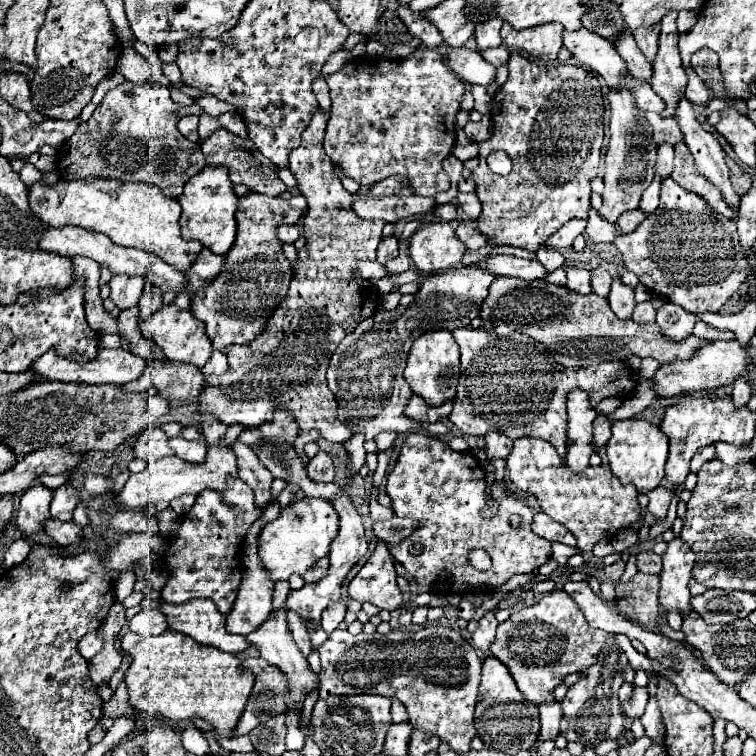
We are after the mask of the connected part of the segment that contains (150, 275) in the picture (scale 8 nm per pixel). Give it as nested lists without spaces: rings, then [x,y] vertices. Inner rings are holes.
[[[60,227],[60,229],[46,229],[40,249],[44,251],[54,251],[58,255],[70,257],[70,255],[82,255],[98,265],[106,267],[112,271],[112,275],[140,275],[146,277],[150,283],[154,283],[160,291],[174,291],[174,293],[184,293],[186,291],[186,275],[180,271],[174,271],[166,261],[158,259],[158,255],[150,255],[146,251],[138,251],[136,248],[118,247],[116,243],[110,243],[106,235],[94,233],[94,231],[82,231],[76,227]]]

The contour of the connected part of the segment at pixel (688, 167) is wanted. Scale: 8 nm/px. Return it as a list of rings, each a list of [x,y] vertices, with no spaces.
[[[682,141],[674,145],[674,171],[672,171],[672,179],[680,187],[684,187],[684,189],[688,189],[688,191],[692,191],[696,195],[700,195],[712,207],[712,211],[716,211],[716,213],[732,219],[734,211],[730,211],[730,207],[724,203],[720,191],[710,181],[706,181],[706,177],[702,177],[696,171],[694,159],[692,159],[688,147]]]

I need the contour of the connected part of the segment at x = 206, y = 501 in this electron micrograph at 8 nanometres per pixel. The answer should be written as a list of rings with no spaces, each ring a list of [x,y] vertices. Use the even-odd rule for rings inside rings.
[[[230,477],[224,491],[202,491],[192,509],[182,515],[178,535],[168,539],[168,549],[164,553],[168,581],[162,589],[162,599],[180,605],[196,597],[206,597],[212,599],[226,615],[236,599],[242,579],[240,549],[244,537],[252,523],[262,517],[262,513],[264,507],[254,503],[254,491],[240,477]]]

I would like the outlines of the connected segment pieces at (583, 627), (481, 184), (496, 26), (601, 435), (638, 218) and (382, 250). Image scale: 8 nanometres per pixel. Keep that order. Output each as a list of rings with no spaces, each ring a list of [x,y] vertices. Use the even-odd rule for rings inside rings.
[[[552,591],[552,593],[546,593],[538,603],[534,603],[530,607],[518,605],[512,611],[512,615],[498,625],[496,639],[490,645],[490,653],[508,667],[508,671],[514,677],[520,693],[530,703],[534,703],[534,705],[556,703],[554,689],[564,681],[566,675],[570,675],[574,671],[582,671],[582,669],[598,663],[598,653],[602,651],[602,645],[606,643],[606,635],[608,633],[592,629],[586,623],[582,611],[576,607],[576,603],[570,599],[570,595],[566,595],[564,591]]]
[[[512,53],[508,61],[508,79],[496,91],[492,99],[492,137],[480,143],[482,153],[478,155],[478,167],[472,171],[476,183],[476,195],[482,203],[478,217],[478,229],[494,239],[498,245],[514,245],[528,251],[538,251],[544,241],[556,233],[570,219],[586,219],[590,211],[590,181],[598,175],[600,149],[604,141],[604,99],[598,79],[574,65],[542,67],[526,57]],[[502,149],[512,159],[514,167],[508,175],[496,175],[490,171],[486,157],[490,151]]]
[[[488,19],[484,23],[476,25],[474,37],[476,37],[476,45],[478,49],[486,49],[486,47],[500,47],[500,29],[502,29],[504,21],[502,19]]]
[[[598,415],[594,421],[594,433],[592,433],[592,447],[598,453],[602,447],[606,447],[610,439],[610,421],[604,415]]]
[[[638,209],[634,211],[626,211],[626,215],[622,215],[622,219],[618,219],[618,231],[620,233],[628,233],[632,231],[636,225],[640,225],[646,219],[646,215]]]
[[[384,237],[378,245],[378,261],[386,263],[388,259],[398,255],[398,239],[396,237]]]

